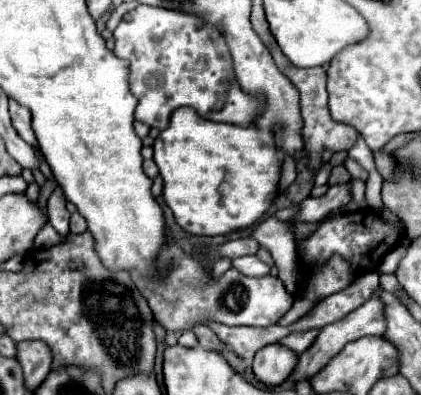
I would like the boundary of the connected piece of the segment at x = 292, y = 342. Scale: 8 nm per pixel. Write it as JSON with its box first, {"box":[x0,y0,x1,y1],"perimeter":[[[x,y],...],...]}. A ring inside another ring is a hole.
{"box":[278,329,320,353],"perimeter":[[[310,329],[310,331],[304,331],[304,333],[290,333],[286,337],[282,337],[278,343],[292,349],[294,353],[302,353],[304,349],[308,349],[312,345],[312,341],[316,339],[320,331],[318,329]]]}

